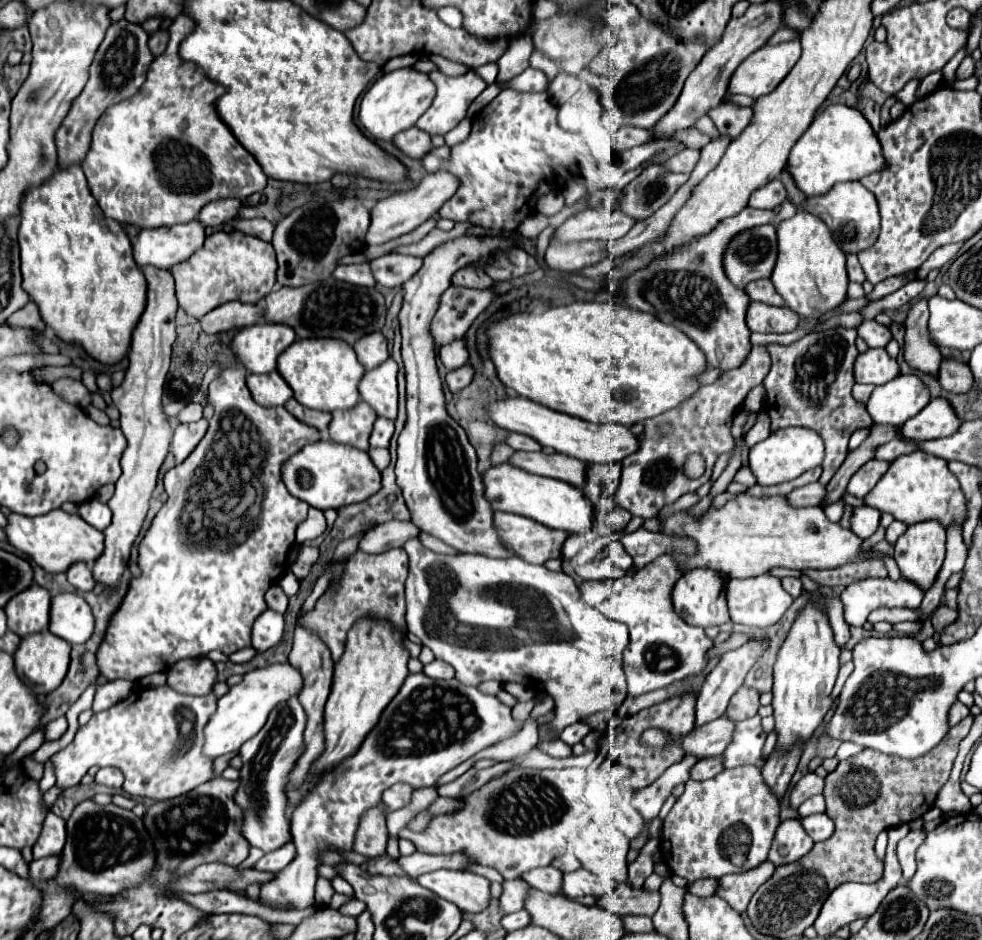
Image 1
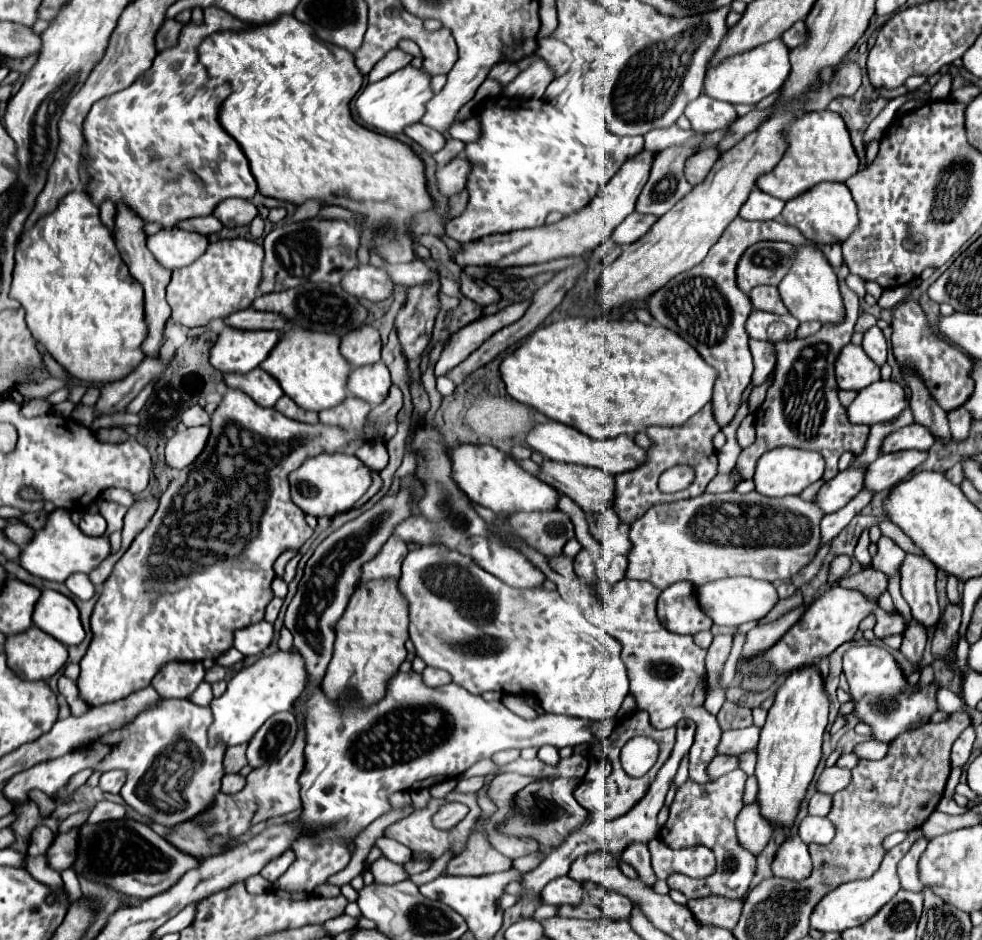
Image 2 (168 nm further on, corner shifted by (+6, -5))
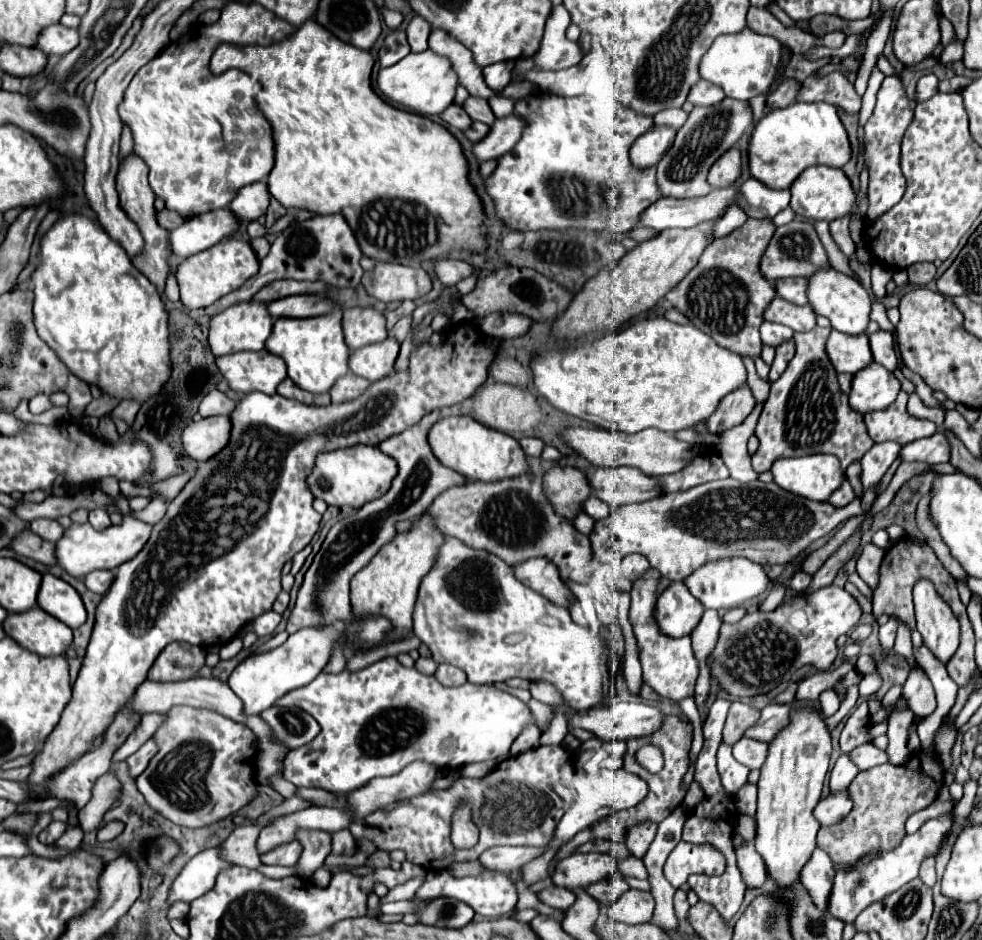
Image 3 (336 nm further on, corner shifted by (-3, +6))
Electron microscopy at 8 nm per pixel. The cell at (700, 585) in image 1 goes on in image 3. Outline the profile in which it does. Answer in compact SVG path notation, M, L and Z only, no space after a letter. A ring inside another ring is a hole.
M671 583L655 603L655 623L667 637L689 635L703 615L703 605L687 593L683 583Z

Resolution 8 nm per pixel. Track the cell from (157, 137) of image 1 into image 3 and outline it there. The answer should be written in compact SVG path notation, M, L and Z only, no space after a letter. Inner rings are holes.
M229 1L221 11L221 19L211 25L211 37L207 37L201 27L193 29L137 71L119 105L119 115L121 121L131 127L135 153L149 165L151 189L165 201L167 209L179 213L183 219L191 219L197 213L227 207L241 187L267 179L275 165L275 143L271 139L271 125L263 113L259 113L255 101L255 95L261 93L261 85L239 71L213 75L209 71L209 59L221 43L271 45L283 41L291 29L295 29L291 23L263 9L259 3L245 5Z

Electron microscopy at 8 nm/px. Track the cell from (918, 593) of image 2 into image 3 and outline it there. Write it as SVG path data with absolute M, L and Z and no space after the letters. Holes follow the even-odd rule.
M921 579L915 589L915 619L923 645L945 665L959 647L959 621L939 597L933 583Z

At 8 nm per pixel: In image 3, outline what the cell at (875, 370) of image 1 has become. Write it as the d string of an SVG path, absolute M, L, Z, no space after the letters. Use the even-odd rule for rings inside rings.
M831 331L827 337L827 355L831 357L831 365L835 365L837 373L857 373L873 361L867 335L851 337L839 331Z

